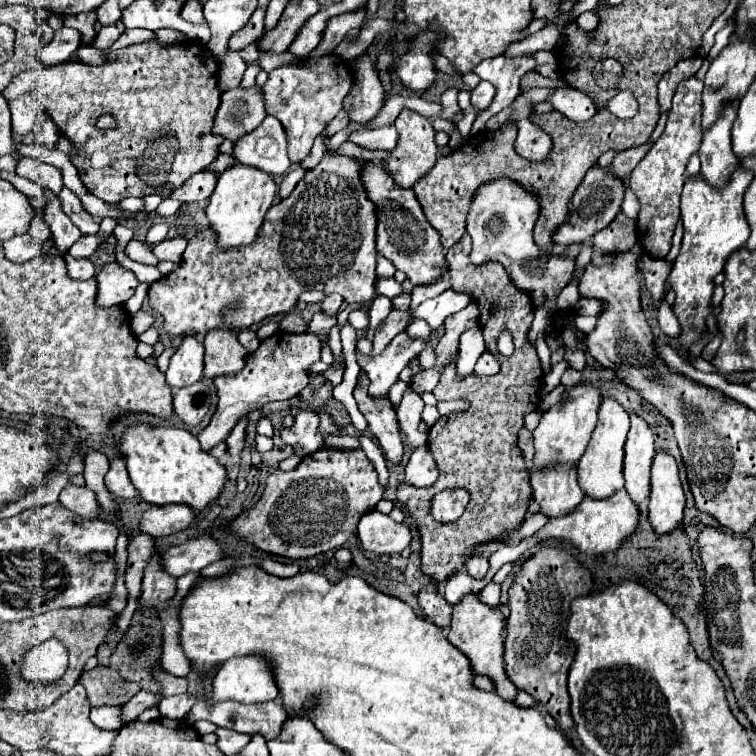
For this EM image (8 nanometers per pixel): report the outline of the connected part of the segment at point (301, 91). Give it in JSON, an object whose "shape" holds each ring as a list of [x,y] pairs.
{"shape":[[[336,54],[324,58],[302,58],[294,64],[284,64],[268,74],[266,84],[260,88],[264,94],[266,112],[280,120],[288,136],[288,156],[292,164],[300,164],[314,140],[326,124],[342,110],[342,100],[352,88],[352,68]]]}

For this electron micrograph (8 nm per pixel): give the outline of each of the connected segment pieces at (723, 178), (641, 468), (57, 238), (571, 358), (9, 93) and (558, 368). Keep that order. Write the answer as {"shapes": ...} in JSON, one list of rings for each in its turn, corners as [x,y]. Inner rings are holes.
{"shapes":[[[[738,104],[728,106],[728,110],[724,110],[724,118],[720,118],[720,122],[714,122],[702,134],[702,144],[698,150],[702,162],[702,176],[712,186],[724,186],[738,164],[738,158],[730,146],[730,130],[736,118],[736,110]]],[[[630,414],[630,432],[626,440],[624,478],[630,498],[640,504],[650,496],[650,464],[654,450],[654,436],[650,426],[636,414]]],[[[44,190],[46,198],[48,198],[48,208],[44,212],[46,216],[46,224],[50,226],[50,232],[52,232],[52,240],[54,240],[54,246],[58,252],[66,254],[70,250],[70,246],[82,236],[80,230],[72,224],[72,220],[62,212],[62,206],[60,206],[60,200],[50,194],[48,190]]],[[[565,348],[564,360],[569,363],[570,367],[582,372],[586,368],[586,362],[583,360],[583,353],[585,352],[582,349],[571,352],[568,348]]],[[[150,40],[110,52],[102,66],[86,66],[70,60],[60,66],[40,66],[36,70],[22,72],[12,80],[12,84],[2,94],[6,100],[12,100],[32,90],[40,106],[52,116],[62,136],[66,136],[72,142],[74,150],[68,156],[76,166],[84,186],[104,202],[118,204],[128,196],[170,196],[174,188],[182,186],[192,174],[202,172],[208,166],[208,162],[214,160],[214,156],[218,154],[218,146],[222,144],[220,136],[210,134],[214,114],[220,104],[214,62],[216,60],[210,52],[206,56],[206,48],[200,42],[182,42],[176,46],[162,48],[156,40]],[[106,112],[116,118],[116,126],[110,130],[100,130],[96,126],[96,120]],[[96,150],[108,152],[110,160],[104,168],[90,166],[90,156]]],[[[562,360],[562,362],[558,362],[554,368],[552,368],[552,372],[548,374],[548,376],[544,376],[542,378],[542,386],[540,386],[540,392],[542,394],[548,394],[548,392],[552,392],[556,386],[558,386],[558,380],[560,380],[560,376],[562,376],[562,372],[568,368],[568,364]]]]}

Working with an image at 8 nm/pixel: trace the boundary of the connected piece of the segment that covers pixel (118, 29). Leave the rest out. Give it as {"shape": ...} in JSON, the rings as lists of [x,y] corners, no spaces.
{"shape":[[[121,20],[115,24],[103,26],[96,36],[94,47],[99,50],[109,48],[114,42],[116,42],[116,40],[118,40],[124,30],[125,26]]]}

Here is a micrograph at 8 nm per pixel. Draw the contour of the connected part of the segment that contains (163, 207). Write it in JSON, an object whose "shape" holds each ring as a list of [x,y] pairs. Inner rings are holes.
{"shape":[[[164,198],[162,200],[162,204],[158,206],[158,214],[160,216],[172,216],[172,214],[176,214],[178,212],[178,208],[182,206],[182,202],[180,200],[172,200],[172,198]]]}

